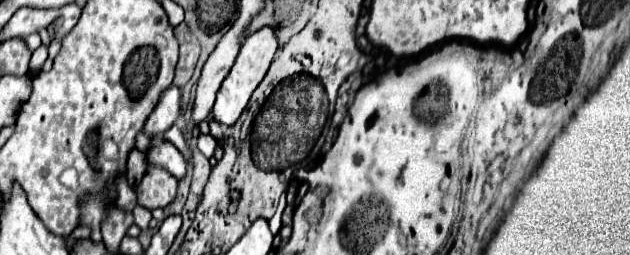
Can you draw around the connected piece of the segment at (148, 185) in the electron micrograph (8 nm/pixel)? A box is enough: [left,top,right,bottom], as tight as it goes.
[136,169,178,211]

